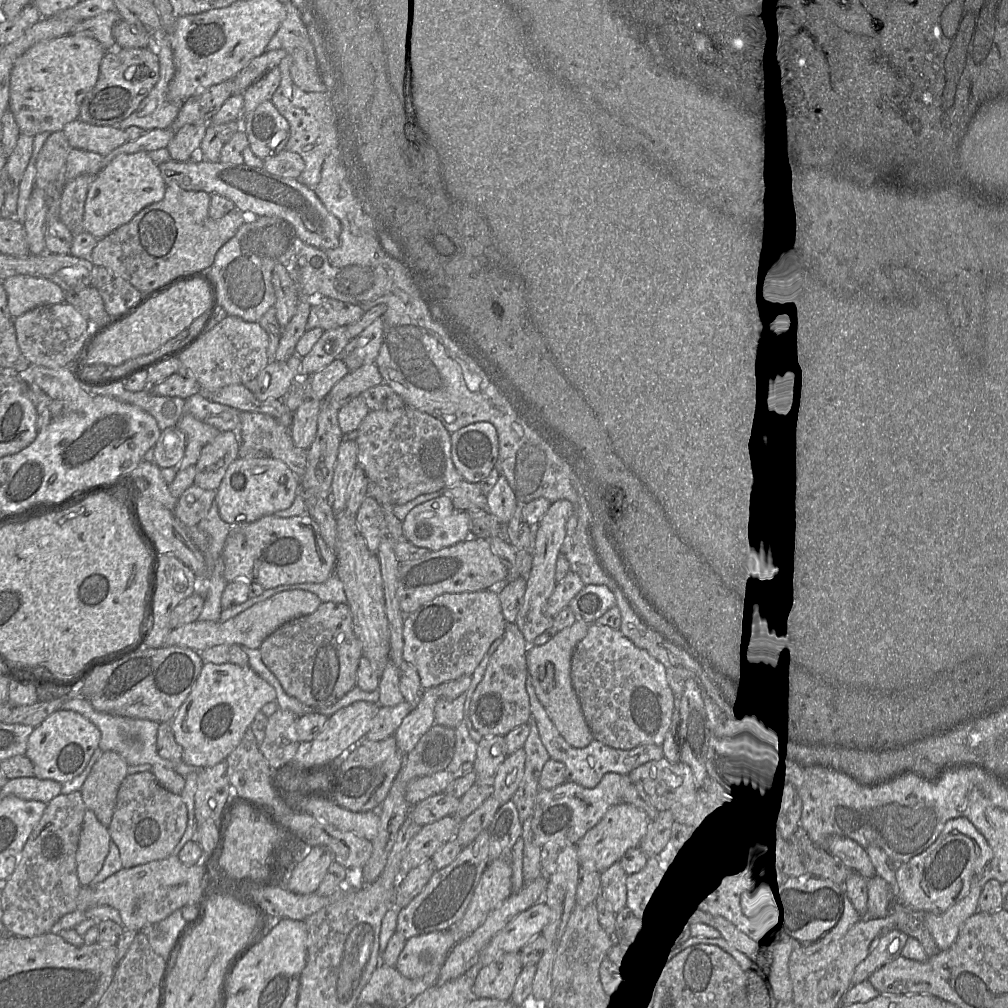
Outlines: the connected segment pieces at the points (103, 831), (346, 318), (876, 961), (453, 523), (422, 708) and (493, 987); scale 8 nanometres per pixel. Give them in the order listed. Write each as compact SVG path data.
M86 809L76 852L77 876L82 886L88 886L102 869L110 840L108 828Z
M332 298L313 300L307 329L322 328L324 331L347 327L357 322L365 311L358 305L346 303Z
M893 928L881 935L868 956L855 969L851 985L868 980L876 970L899 957L908 937L898 928Z
M445 493L414 507L402 522L402 530L404 538L411 544L429 551L452 546L471 536L467 511L456 508L451 498Z
M436 687L423 691L419 704L405 716L393 736L397 747L406 755L420 738L435 724L434 708L439 700Z
M505 953L484 966L474 978L473 997L510 1000L522 965L519 953Z

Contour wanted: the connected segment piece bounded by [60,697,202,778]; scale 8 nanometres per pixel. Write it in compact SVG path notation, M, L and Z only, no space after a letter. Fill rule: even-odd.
M73 697L67 700L60 709L75 711L90 720L101 732L101 739L98 748L103 752L114 751L119 753L129 766L142 764L150 764L152 766L161 765L166 769L175 771L184 778L189 773L198 773L199 770L202 769L188 765L184 761L170 761L160 757L157 752L157 733L159 727L159 723L157 722L99 712L84 697Z

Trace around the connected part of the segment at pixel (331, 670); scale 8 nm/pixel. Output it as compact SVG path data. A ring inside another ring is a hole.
M322 602L312 614L283 624L264 640L259 651L263 663L276 676L285 692L313 708L332 705L357 686L357 669L363 656L348 604L334 602Z

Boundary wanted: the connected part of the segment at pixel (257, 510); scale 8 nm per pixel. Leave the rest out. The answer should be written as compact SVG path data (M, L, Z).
M238 457L229 465L217 490L216 501L220 518L234 527L290 508L300 493L300 480L281 460Z

